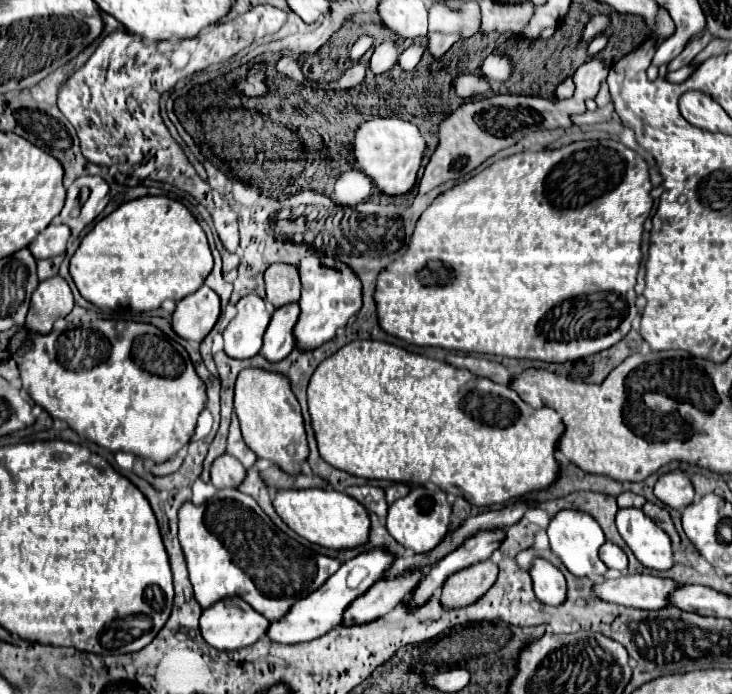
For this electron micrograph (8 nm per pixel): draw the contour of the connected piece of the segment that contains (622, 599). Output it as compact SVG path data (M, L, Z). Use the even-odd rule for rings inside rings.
M608 569L604 580L592 586L592 592L604 602L634 606L644 610L658 610L668 606L668 594L676 586L678 584L670 578L658 578L648 574L630 576L630 574Z

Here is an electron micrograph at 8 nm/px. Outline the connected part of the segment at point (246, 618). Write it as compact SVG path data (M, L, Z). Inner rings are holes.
M236 596L236 598L224 598L214 606L206 608L200 618L200 632L202 638L216 650L238 650L262 638L266 634L268 624L270 622L262 614L258 614L254 608L250 608L250 604L246 604L242 598Z

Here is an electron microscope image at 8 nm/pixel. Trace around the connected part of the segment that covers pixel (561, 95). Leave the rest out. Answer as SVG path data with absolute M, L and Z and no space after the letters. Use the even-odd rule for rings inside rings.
M572 77L566 78L564 82L561 82L560 85L556 88L555 95L557 99L564 100L573 96L575 86L572 80Z

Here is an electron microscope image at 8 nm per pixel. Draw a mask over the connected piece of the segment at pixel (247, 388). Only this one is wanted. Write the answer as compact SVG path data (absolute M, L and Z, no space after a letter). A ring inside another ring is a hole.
M248 368L238 374L236 390L234 390L234 412L240 420L240 430L246 446L258 456L270 460L280 470L294 474L292 468L300 468L300 462L308 460L308 442L304 430L304 418L300 412L300 404L290 390L288 378L282 374ZM286 446L296 448L296 458L286 454Z

